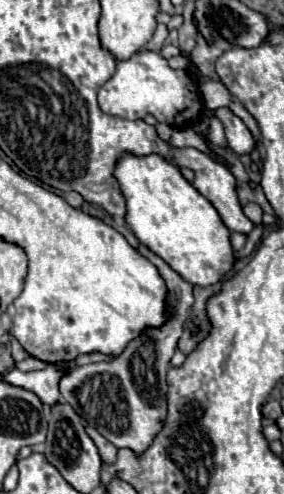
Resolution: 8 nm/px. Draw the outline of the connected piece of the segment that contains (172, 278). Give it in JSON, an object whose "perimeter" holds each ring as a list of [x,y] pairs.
{"perimeter":[[[137,246],[139,254],[149,258],[167,286],[167,312],[171,318],[159,328],[145,328],[137,338],[133,338],[121,356],[111,362],[93,362],[75,368],[71,374],[63,376],[59,382],[63,400],[73,406],[73,410],[99,434],[103,434],[117,448],[131,448],[141,454],[163,428],[163,418],[167,414],[167,370],[169,360],[177,348],[177,340],[183,334],[183,324],[193,306],[193,286],[183,280],[167,262],[153,254],[147,246]]]}

